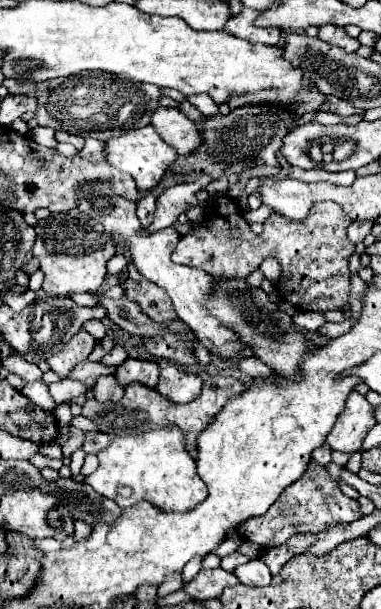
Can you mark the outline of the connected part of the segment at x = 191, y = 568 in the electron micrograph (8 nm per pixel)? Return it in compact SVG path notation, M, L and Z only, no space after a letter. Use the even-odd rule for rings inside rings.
M196 556L196 558L192 558L192 560L184 566L184 570L182 570L184 582L190 582L190 580L202 570L202 560L204 560L204 556Z

